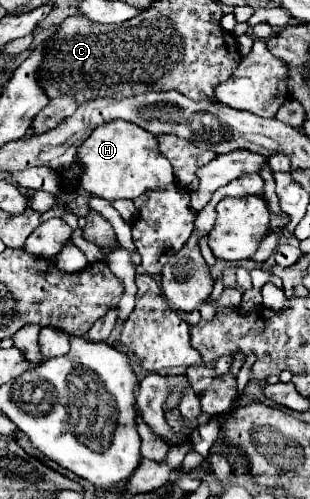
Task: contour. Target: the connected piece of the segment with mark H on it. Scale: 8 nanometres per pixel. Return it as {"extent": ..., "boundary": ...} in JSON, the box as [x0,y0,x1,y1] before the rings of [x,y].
{"extent":[68,119,174,217],"boundary":[[[122,119],[96,127],[96,131],[80,145],[78,157],[84,165],[84,183],[80,183],[76,199],[68,203],[76,217],[86,217],[88,211],[92,211],[88,205],[90,197],[100,197],[106,201],[136,199],[148,189],[160,189],[160,185],[174,181],[170,161],[158,151],[158,137]]]}

